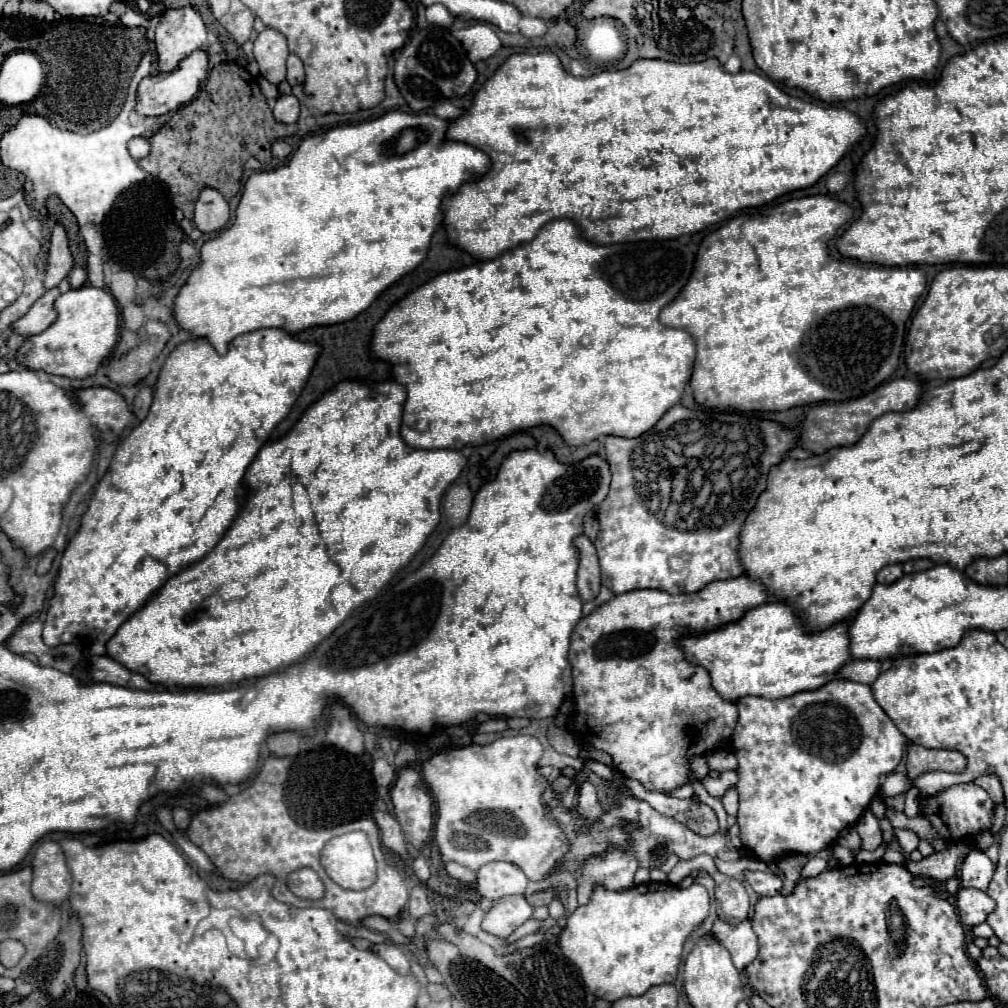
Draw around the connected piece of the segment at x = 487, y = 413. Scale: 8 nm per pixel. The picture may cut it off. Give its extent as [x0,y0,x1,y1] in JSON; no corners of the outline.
[371,219,695,449]

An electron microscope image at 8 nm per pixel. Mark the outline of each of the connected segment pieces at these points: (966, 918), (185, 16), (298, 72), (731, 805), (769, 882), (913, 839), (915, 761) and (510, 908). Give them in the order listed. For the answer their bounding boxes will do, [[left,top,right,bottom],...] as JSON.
[[957,889,995,927],[155,7,207,71],[287,55,305,85],[721,787,737,815],[745,871,783,895],[893,829,919,853],[907,745,965,779],[483,895,533,937]]

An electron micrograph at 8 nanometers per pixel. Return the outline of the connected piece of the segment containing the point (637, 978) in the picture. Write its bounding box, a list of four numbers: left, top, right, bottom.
[559,883,709,1001]

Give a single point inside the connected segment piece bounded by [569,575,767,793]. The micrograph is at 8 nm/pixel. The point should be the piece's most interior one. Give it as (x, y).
(637, 698)

